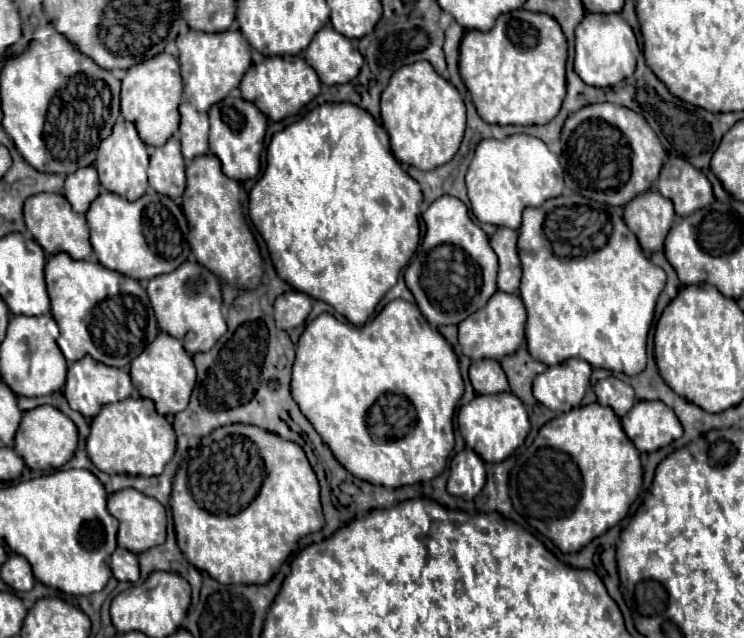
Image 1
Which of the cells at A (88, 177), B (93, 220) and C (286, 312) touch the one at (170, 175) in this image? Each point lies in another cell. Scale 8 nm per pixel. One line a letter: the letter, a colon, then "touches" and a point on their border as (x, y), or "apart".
A: apart
B: touches (163, 194)
C: apart

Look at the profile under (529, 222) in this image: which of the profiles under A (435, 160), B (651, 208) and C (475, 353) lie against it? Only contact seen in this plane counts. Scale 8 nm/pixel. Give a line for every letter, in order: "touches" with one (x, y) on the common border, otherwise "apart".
A: apart
B: touches (633, 233)
C: touches (526, 317)

